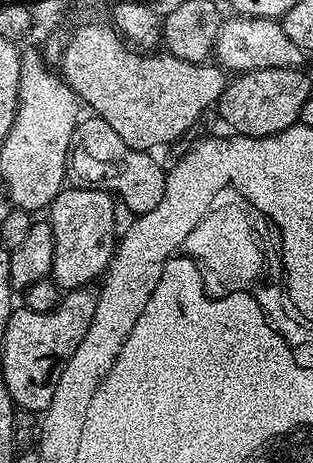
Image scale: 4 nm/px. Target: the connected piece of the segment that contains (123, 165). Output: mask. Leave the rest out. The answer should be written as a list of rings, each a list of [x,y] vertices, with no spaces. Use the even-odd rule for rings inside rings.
[[[95,117],[86,119],[77,126],[76,134],[70,137],[67,178],[76,185],[99,185],[123,206],[129,207],[133,216],[150,213],[150,209],[163,203],[169,176],[160,168],[155,154],[130,149],[122,137],[118,137],[118,133],[106,125],[106,121]]]

